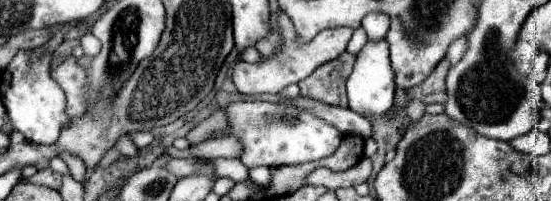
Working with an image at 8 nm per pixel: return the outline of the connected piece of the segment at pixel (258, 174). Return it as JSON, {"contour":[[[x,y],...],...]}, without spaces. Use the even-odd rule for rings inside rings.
{"contour":[[[265,167],[249,169],[249,179],[257,185],[267,185],[269,183],[269,169],[265,169]]]}

